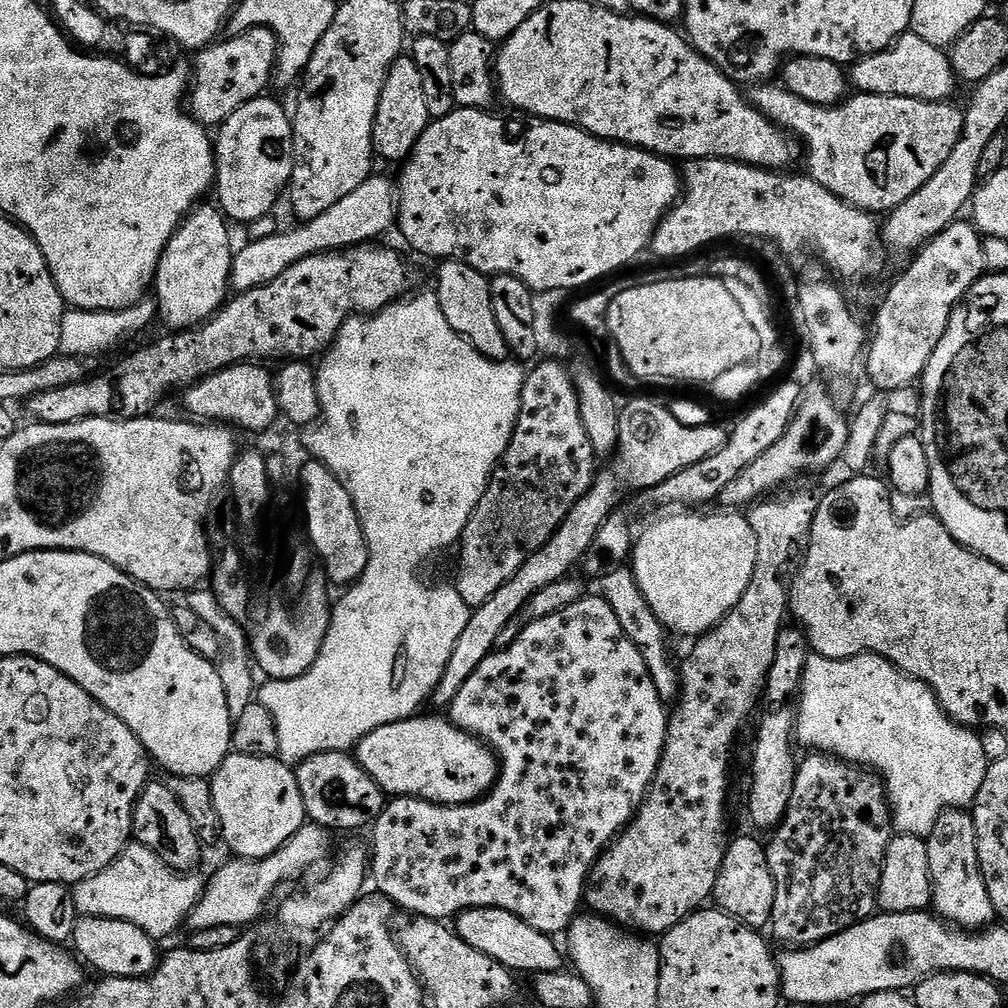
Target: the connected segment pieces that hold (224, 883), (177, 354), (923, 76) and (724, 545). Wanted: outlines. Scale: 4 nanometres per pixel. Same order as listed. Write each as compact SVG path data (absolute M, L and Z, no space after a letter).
M306 822L283 844L277 852L270 854L261 860L242 860L239 858L229 859L229 864L224 864L211 877L207 877L204 885L204 893L194 906L194 910L188 915L187 927L192 932L206 930L209 925L207 919L203 920L204 911L212 900L212 917L210 923L214 926L234 926L240 928L244 924L252 924L264 912L264 907L272 900L272 895L283 884L299 878L303 872L311 870L315 864L320 864L328 856L332 848L332 840L329 829L319 828L317 824Z
M376 242L361 244L354 248L345 248L339 252L319 252L310 258L302 258L302 262L294 262L294 266L290 266L290 270L286 270L282 274L278 274L278 278L274 278L274 282L263 284L257 288L251 288L248 292L241 292L233 295L231 299L225 303L224 307L212 317L211 320L205 320L198 328L181 331L179 334L168 334L172 336L164 336L161 340L156 340L153 344L148 344L145 348L140 348L137 352L129 354L125 360L120 360L113 366L109 372L100 372L89 375L87 380L78 382L74 386L62 386L58 390L46 390L33 396L27 401L26 408L32 415L33 421L42 424L73 424L74 422L82 422L83 420L93 420L94 418L119 418L122 420L139 420L148 418L153 415L152 412L160 403L163 402L164 396L168 396L171 392L179 393L190 385L196 384L202 378L206 378L210 374L214 374L218 370L222 370L226 366L234 366L235 364L247 364L249 362L269 362L268 360L276 360L275 362L287 362L289 360L311 361L311 356L319 357L321 354L331 348L336 340L337 334L342 330L342 326L347 320L351 320L357 314L375 314L383 312L384 309L393 307L401 298L409 295L408 287L412 284L412 268L395 252L392 248L379 248L381 245Z
M910 30L899 36L892 47L864 56L851 65L850 84L857 93L866 96L905 96L941 102L951 101L952 91L958 87L948 52L938 46L930 46L930 42L918 38L918 34Z
M676 510L673 516L664 516L644 529L639 529L632 546L630 567L638 582L638 590L646 594L646 602L650 602L650 610L658 614L658 618L669 633L680 636L699 638L705 636L712 628L717 628L730 610L738 606L742 594L750 586L750 578L754 578L754 566L758 562L758 538L754 538L754 530L750 526L747 515L736 510Z

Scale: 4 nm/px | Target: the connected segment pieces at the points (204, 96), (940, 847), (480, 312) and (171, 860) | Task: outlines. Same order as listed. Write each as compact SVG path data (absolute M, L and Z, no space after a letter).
M250 28L238 37L221 39L219 42L199 49L195 53L196 69L190 72L190 112L199 124L205 126L219 126L223 124L234 110L246 106L246 102L265 95L266 86L273 83L273 72L276 68L277 39L268 28Z
M953 810L942 813L926 839L932 879L931 907L935 915L964 930L980 930L991 925L994 913L978 862L978 834L974 830L971 811Z
M445 260L439 267L440 273L436 276L434 291L440 299L442 314L446 314L446 322L450 322L457 334L465 336L486 358L509 359L506 338L502 336L502 326L498 326L498 318L494 314L489 277L457 260Z
M149 782L144 785L139 798L136 799L136 809L132 815L132 834L135 843L158 854L158 858L162 858L162 862L166 862L166 866L176 872L191 873L195 869L192 867L200 860L202 845L194 830L194 822L190 822L186 810L182 810L178 798L174 798L167 783Z

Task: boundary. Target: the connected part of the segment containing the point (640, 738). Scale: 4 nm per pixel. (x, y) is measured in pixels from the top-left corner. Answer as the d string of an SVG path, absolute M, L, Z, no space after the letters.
M588 594L584 599L566 606L566 610L550 614L550 618L538 618L525 623L513 644L491 652L482 666L478 666L478 670L466 678L462 690L458 690L458 698L454 698L450 709L450 719L462 731L483 740L496 753L500 762L500 776L487 796L471 804L431 804L428 800L415 798L389 799L382 814L370 828L370 876L373 881L376 879L375 891L386 897L397 909L405 908L412 912L408 914L413 917L425 916L428 920L448 922L471 908L497 908L522 918L534 926L534 930L542 930L542 934L559 937L559 932L566 931L571 924L573 927L581 911L580 904L582 908L585 903L588 877L592 875L596 860L636 815L648 797L648 788L660 766L668 737L670 712L662 698L658 698L658 690L654 690L650 670L646 670L646 662L642 662L642 654L638 654L638 646L626 638L618 617L614 610L610 610L603 595Z

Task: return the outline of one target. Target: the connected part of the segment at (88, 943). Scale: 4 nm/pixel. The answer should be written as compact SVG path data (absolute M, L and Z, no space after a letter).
M80 916L76 921L76 929L70 944L75 955L89 969L90 967L97 968L101 977L117 976L137 980L150 975L158 963L157 941L130 922L122 922L105 916Z

